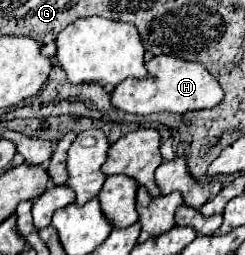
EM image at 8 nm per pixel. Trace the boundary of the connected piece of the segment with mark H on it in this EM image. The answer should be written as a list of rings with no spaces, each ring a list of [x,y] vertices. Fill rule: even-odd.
[[[157,55],[145,61],[147,77],[145,79],[125,79],[111,93],[111,105],[119,111],[133,115],[151,115],[151,113],[187,113],[197,109],[211,109],[221,103],[223,91],[217,79],[201,65],[183,61],[173,55]]]

